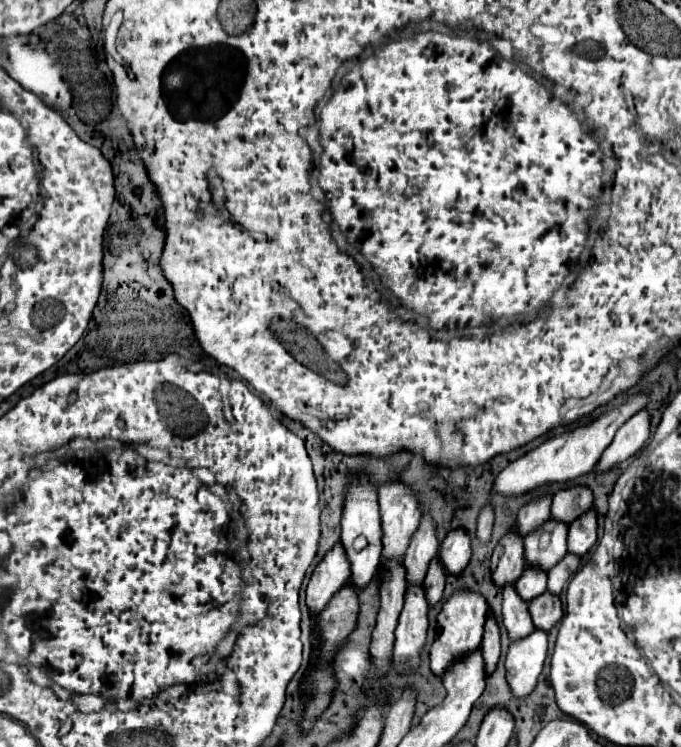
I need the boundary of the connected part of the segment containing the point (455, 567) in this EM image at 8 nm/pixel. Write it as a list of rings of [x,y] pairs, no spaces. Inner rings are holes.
[[[462,527],[450,531],[446,535],[446,539],[440,543],[438,555],[448,573],[454,573],[454,575],[460,573],[472,557],[472,539],[470,539],[468,531]]]

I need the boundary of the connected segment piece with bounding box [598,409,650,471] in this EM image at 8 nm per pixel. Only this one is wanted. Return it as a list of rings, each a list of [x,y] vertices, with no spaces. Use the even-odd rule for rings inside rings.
[[[642,409],[618,429],[614,441],[608,445],[598,463],[598,471],[608,471],[616,463],[632,457],[646,443],[648,437],[650,437],[650,413]]]

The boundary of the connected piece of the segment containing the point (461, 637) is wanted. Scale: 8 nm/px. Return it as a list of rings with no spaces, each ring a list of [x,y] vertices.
[[[456,589],[448,601],[442,605],[436,621],[438,621],[438,637],[432,643],[430,649],[430,669],[436,675],[444,675],[446,667],[466,655],[468,651],[474,651],[480,647],[482,641],[482,631],[484,631],[484,619],[486,619],[486,609],[488,603],[478,591],[468,591],[468,589]]]

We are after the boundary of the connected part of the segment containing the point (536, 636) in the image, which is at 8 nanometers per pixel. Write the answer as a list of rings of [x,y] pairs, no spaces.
[[[534,629],[530,635],[512,641],[506,655],[508,685],[516,697],[528,695],[542,671],[548,651],[548,639],[542,629]]]

